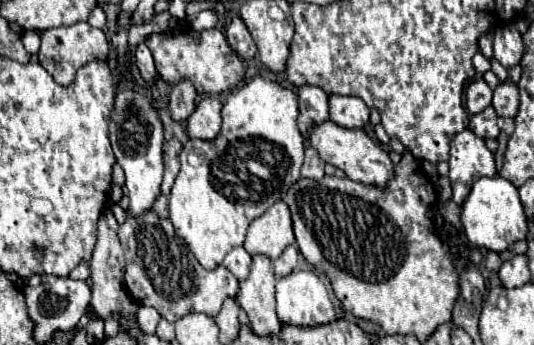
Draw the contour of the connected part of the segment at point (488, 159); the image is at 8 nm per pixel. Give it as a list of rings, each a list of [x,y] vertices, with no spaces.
[[[464,129],[462,133],[454,135],[450,143],[450,181],[454,191],[454,201],[462,205],[470,185],[480,177],[494,177],[496,163],[492,151],[486,147],[484,139]]]

